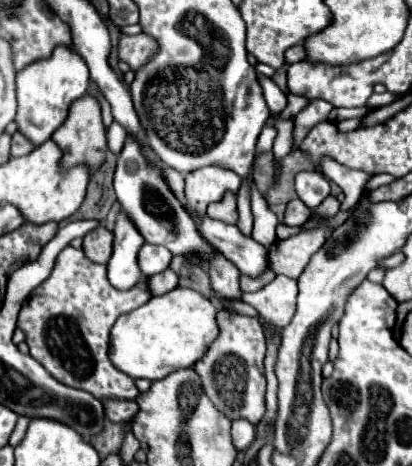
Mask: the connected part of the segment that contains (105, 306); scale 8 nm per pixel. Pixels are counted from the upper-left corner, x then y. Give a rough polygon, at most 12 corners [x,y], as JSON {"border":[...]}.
{"border":[[64,247],[18,315],[30,355],[98,401],[136,399],[108,359],[150,299]]}

